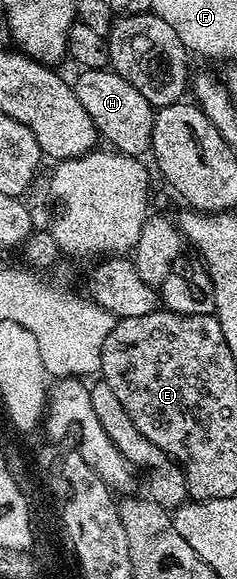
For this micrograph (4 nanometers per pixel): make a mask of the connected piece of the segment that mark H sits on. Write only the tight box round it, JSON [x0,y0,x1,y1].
[72,68,155,156]

